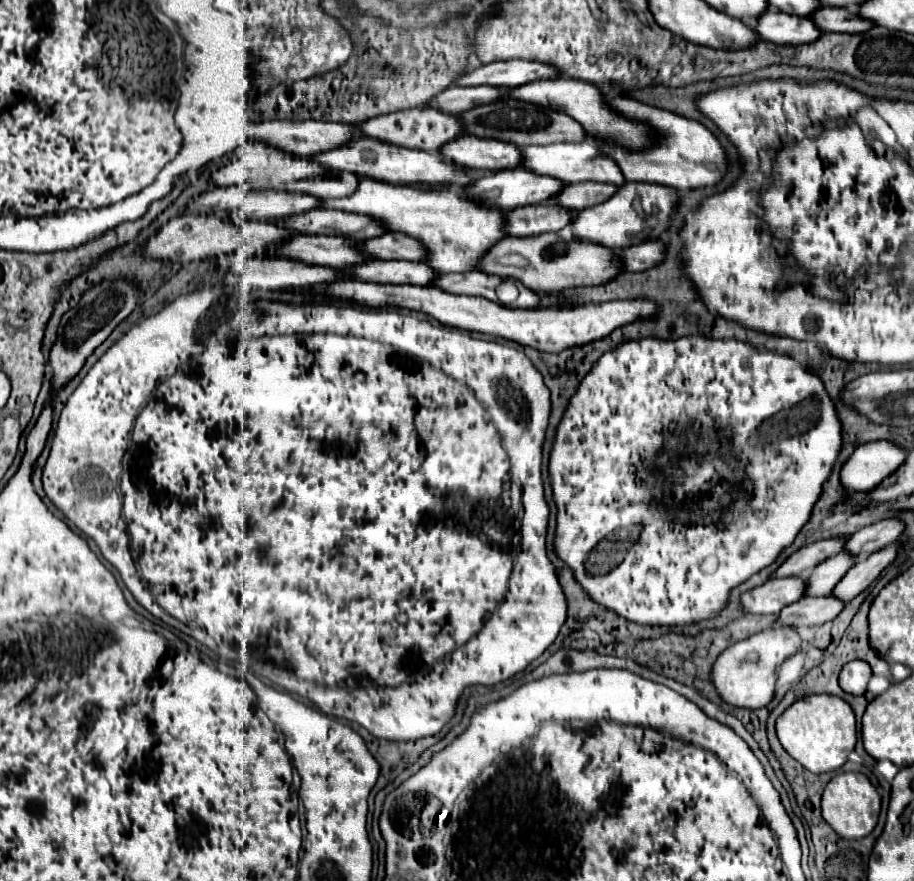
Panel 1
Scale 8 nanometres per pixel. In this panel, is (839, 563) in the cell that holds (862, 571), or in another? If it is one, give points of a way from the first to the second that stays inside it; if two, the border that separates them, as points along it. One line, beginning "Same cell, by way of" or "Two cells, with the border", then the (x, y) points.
Two cells, with the border (830, 595), (835, 589), (837, 582), (841, 581), (841, 578), (851, 569), (856, 560)

